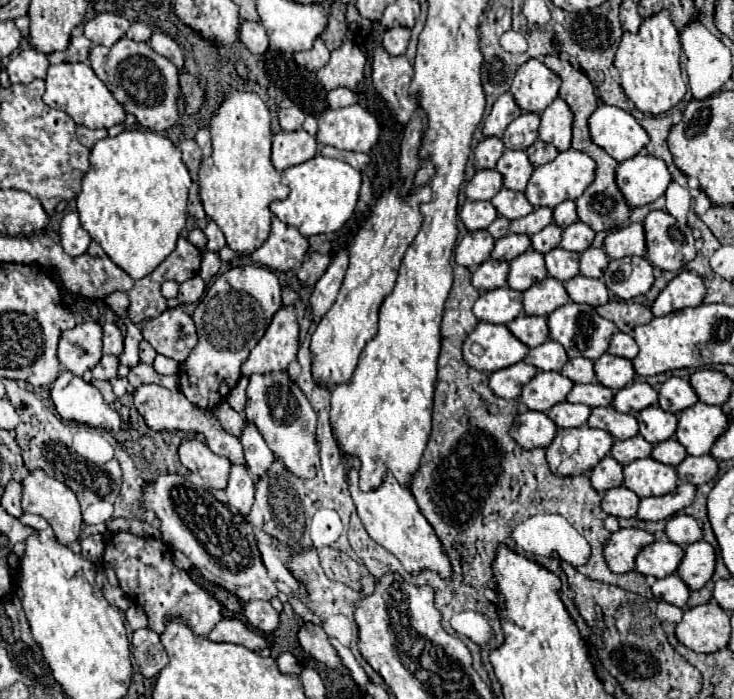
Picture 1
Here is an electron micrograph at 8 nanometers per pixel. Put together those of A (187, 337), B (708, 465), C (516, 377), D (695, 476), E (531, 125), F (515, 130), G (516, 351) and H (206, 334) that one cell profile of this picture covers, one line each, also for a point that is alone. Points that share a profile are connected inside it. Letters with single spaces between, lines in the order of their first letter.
A
B D
C
E F
G
H

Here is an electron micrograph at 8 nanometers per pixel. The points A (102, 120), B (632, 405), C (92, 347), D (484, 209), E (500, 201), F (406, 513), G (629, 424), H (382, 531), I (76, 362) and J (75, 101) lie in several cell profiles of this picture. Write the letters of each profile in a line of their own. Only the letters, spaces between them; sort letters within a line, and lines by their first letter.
A J
B
C I
D
E
F H
G

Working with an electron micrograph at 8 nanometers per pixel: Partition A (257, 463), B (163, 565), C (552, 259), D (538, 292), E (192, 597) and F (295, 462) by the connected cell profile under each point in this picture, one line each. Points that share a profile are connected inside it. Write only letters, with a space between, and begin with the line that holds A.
A
B E
C
D
F

